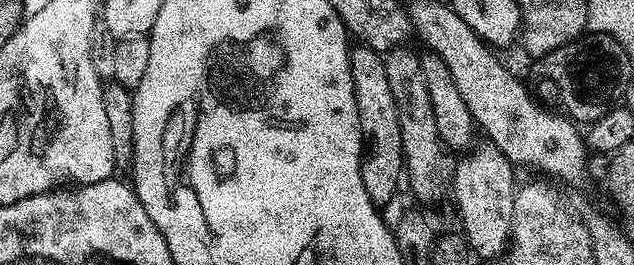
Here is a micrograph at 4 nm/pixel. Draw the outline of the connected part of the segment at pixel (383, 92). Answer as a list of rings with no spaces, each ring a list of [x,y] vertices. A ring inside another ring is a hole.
[[[357,46],[349,53],[351,82],[355,90],[355,106],[359,110],[359,126],[363,141],[361,174],[363,186],[374,205],[389,204],[397,187],[402,187],[405,172],[405,157],[402,156],[403,138],[399,130],[399,110],[395,98],[391,95],[391,86],[387,83],[385,58],[373,48]]]

